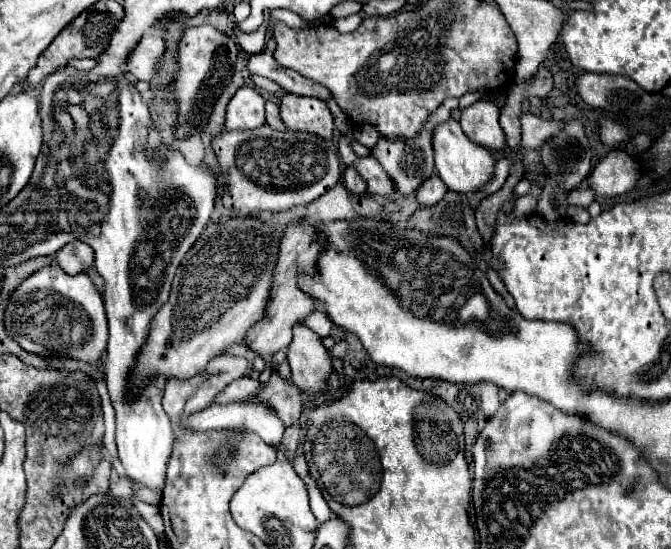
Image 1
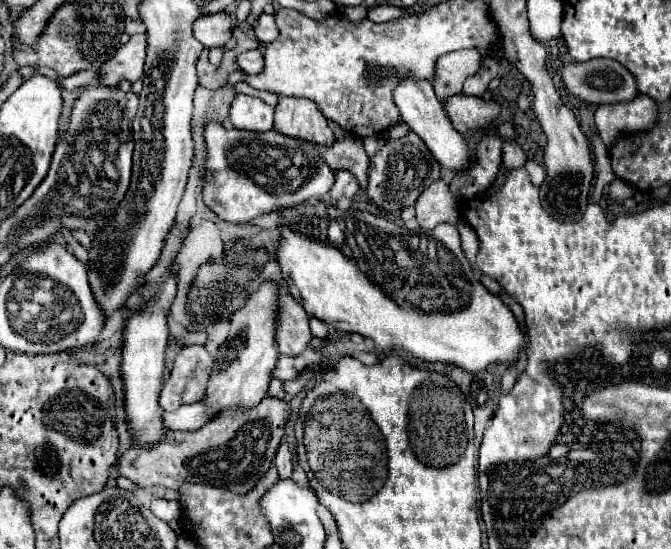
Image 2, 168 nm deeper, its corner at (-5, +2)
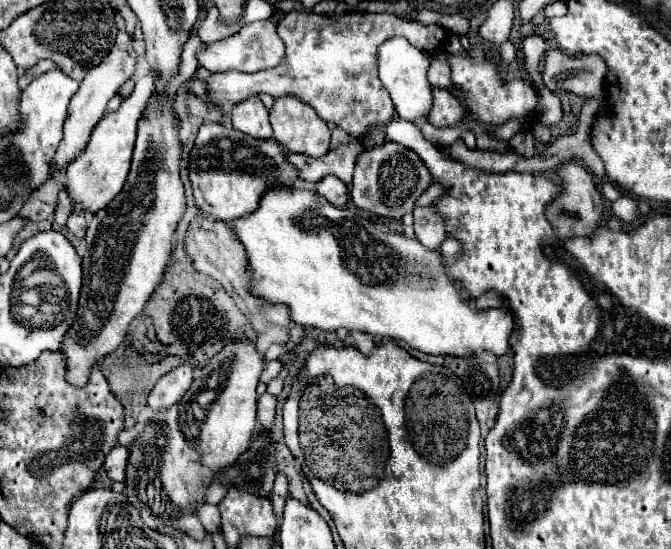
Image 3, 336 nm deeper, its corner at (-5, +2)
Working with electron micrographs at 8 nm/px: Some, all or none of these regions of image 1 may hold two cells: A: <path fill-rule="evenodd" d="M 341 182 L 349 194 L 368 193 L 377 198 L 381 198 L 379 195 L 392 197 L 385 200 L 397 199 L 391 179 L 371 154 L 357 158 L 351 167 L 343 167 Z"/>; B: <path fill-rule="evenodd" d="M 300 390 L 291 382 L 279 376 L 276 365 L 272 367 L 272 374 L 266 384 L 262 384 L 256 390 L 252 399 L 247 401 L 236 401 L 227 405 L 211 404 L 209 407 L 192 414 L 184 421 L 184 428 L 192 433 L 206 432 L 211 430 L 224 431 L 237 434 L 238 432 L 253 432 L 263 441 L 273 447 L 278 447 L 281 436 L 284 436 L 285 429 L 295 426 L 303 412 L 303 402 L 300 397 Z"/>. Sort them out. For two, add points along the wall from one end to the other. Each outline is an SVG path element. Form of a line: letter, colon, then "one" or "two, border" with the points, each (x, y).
A: two, border (352, 166), (364, 181), (367, 192)
B: two, border (252, 399), (257, 398), (260, 401), (266, 402), (285, 428)

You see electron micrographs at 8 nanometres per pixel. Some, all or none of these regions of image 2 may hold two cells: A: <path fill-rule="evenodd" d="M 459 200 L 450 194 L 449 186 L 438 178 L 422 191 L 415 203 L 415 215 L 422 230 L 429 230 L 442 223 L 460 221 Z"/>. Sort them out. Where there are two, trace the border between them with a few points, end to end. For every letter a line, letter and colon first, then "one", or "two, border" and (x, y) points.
A: one

